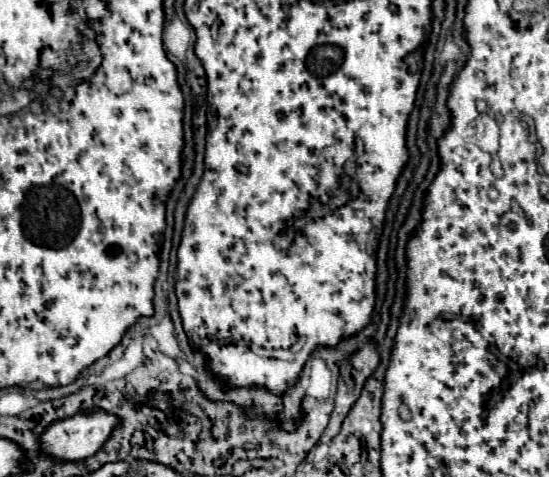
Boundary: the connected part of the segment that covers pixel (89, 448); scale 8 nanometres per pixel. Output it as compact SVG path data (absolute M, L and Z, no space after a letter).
M81 412L75 414L73 418L67 420L57 420L53 422L43 434L41 434L41 444L43 450L51 456L51 458L59 458L59 460L83 460L93 456L103 442L109 438L109 434L113 432L113 428L117 426L117 418L107 414L107 412Z

